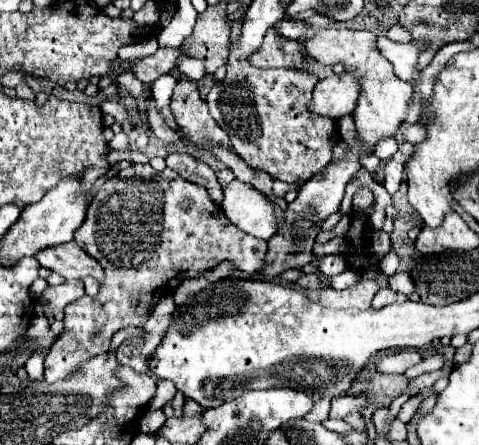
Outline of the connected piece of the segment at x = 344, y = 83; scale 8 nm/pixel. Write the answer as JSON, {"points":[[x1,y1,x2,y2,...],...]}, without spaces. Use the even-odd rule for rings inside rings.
{"points":[[343,72,341,76,333,74,317,82,313,98,307,108,315,116,327,116,331,120,339,120,347,114,353,114,357,98,359,98,359,82,351,72]]}

